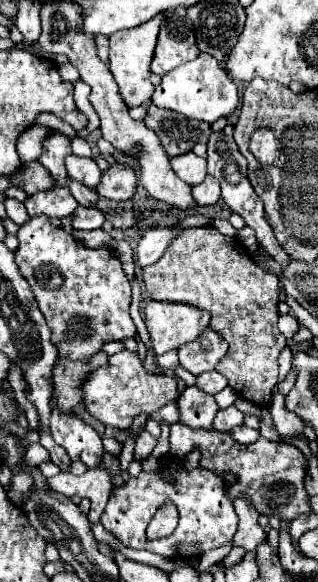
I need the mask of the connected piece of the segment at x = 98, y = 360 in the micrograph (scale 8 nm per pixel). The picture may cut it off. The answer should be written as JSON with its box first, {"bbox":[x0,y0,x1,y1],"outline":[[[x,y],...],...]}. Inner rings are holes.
{"bbox":[53,350,108,412],"outline":[[[100,350],[96,352],[96,356],[88,358],[86,362],[74,362],[74,360],[66,360],[60,358],[60,362],[55,362],[53,369],[53,395],[57,398],[57,404],[61,412],[67,412],[76,406],[78,402],[82,402],[82,390],[80,390],[80,382],[84,382],[92,370],[106,366],[108,356]]]}

